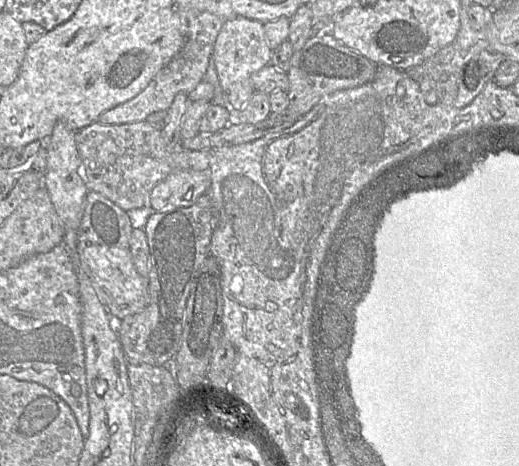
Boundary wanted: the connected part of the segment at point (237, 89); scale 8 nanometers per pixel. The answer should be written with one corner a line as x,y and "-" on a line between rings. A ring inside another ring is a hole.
245,16
224,22
214,44
212,59
223,92
236,111
241,110
254,94
251,76
271,62
272,52
265,36
264,23

